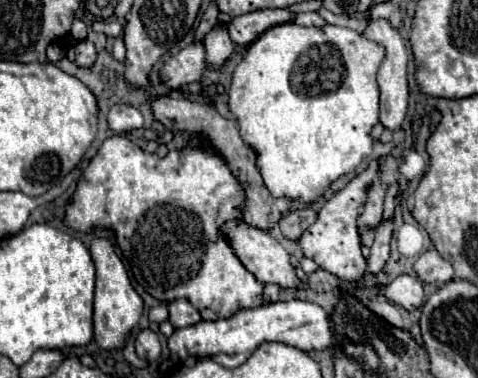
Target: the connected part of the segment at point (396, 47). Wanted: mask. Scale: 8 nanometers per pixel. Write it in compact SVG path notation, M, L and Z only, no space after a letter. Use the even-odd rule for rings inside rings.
M369 17L369 25L363 33L365 39L369 41L377 41L385 47L387 55L385 55L385 61L381 63L379 67L379 73L377 73L377 83L379 83L379 89L381 89L381 123L389 129L399 129L405 121L405 115L407 115L407 105L409 105L409 83L407 83L407 63L409 63L409 57L407 57L407 45L401 37L401 33L389 25L387 19L371 19Z

